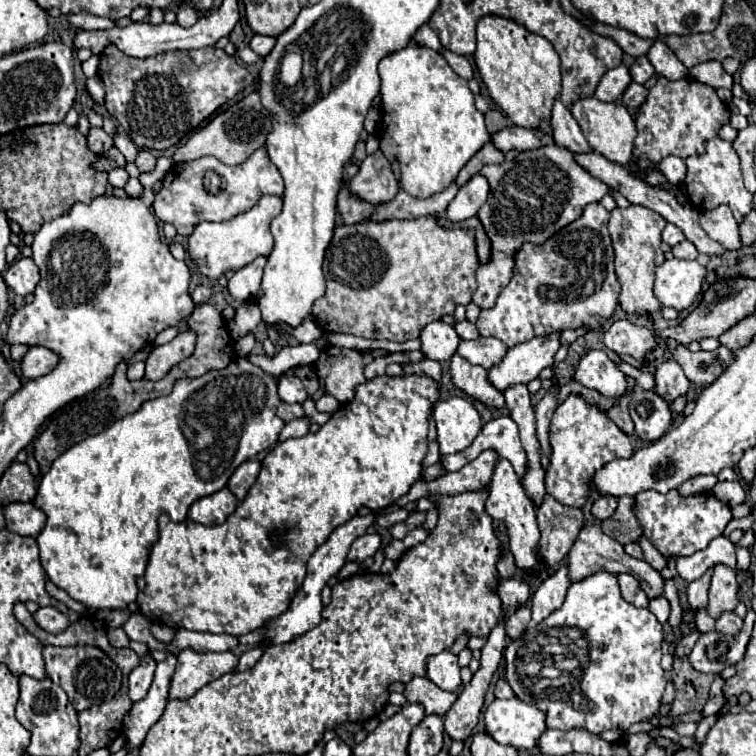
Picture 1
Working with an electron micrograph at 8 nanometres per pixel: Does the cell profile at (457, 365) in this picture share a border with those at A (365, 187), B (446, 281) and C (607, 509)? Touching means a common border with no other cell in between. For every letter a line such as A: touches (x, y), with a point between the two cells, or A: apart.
A: apart
B: apart
C: apart

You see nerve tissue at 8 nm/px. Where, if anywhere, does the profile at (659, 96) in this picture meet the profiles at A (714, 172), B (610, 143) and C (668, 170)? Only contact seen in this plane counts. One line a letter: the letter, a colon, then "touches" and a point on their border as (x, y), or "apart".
A: touches (704, 149)
B: touches (634, 137)
C: touches (673, 155)

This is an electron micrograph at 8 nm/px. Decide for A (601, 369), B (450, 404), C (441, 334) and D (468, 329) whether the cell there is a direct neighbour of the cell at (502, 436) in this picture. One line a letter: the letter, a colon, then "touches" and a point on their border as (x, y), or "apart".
A: apart
B: touches (467, 446)
C: apart
D: apart

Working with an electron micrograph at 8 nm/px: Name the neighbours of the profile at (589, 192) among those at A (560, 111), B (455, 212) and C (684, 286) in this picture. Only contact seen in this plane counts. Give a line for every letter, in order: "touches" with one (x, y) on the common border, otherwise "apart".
A: touches (562, 146)
B: touches (487, 194)
C: apart

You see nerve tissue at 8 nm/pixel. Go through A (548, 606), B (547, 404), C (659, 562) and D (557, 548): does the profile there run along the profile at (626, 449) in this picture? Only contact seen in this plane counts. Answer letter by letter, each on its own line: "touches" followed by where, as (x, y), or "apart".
A: apart
B: touches (548, 438)
C: apart
D: touches (561, 502)

